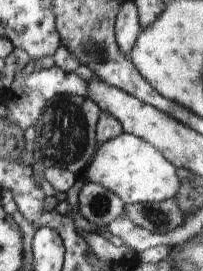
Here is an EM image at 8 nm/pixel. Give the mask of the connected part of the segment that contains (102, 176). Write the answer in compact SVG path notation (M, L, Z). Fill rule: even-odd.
M123 132L117 138L108 140L96 148L94 157L86 167L84 174L89 181L99 183L107 190L114 191L127 206L128 204L166 201L175 198L181 186L175 169L174 163L171 163L156 146L135 135Z

